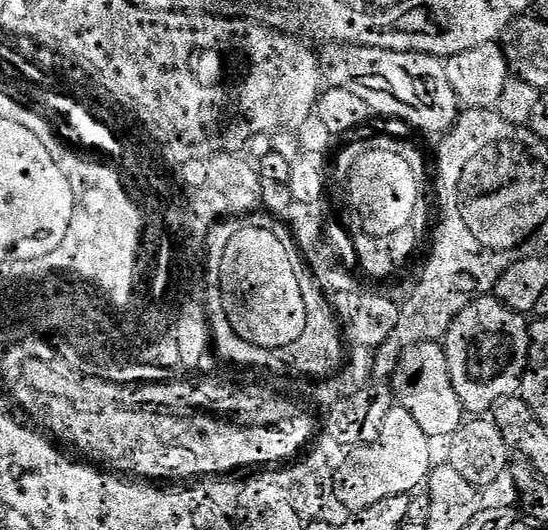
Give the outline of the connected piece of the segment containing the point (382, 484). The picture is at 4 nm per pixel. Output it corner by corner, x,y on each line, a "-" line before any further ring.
397,405
391,407
390,413
371,411
363,421
360,439
346,441
340,457
329,458
335,472
332,479
334,495
349,514
367,509
391,495
411,494
429,480
435,466
434,441
408,409

